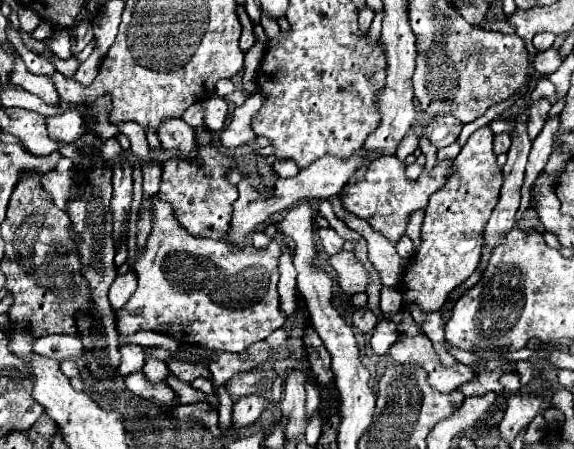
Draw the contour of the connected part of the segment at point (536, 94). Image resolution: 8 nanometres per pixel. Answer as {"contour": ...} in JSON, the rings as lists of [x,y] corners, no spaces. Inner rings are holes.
{"contour":[[[541,77],[537,81],[537,85],[535,85],[535,89],[531,91],[531,99],[533,101],[537,101],[539,97],[547,97],[551,103],[555,103],[555,87],[553,87],[553,83],[549,83],[549,79],[545,79],[545,77]]]}

